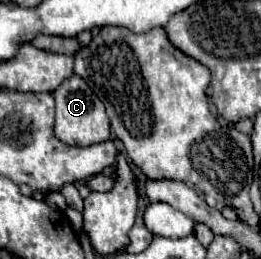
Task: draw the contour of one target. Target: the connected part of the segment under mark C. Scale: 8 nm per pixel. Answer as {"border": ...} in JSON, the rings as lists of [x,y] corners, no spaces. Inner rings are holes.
{"border":[[[72,76],[72,78],[64,80],[56,88],[54,98],[56,98],[54,132],[56,132],[58,140],[62,140],[64,144],[70,144],[70,146],[92,146],[98,142],[106,142],[110,138],[110,120],[104,112],[104,104],[80,76]]]}

